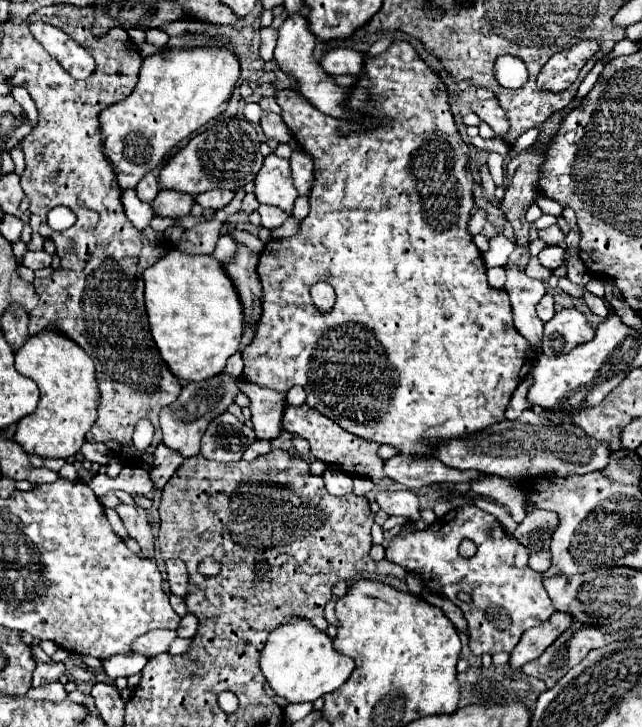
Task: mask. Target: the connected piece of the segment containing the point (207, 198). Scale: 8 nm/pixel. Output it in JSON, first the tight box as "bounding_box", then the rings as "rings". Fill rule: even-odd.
{"bounding_box":[196,189,234,209],"rings":[[[212,189],[212,191],[200,193],[196,197],[196,203],[200,203],[204,209],[222,209],[232,201],[232,193],[234,191],[230,189]]]}

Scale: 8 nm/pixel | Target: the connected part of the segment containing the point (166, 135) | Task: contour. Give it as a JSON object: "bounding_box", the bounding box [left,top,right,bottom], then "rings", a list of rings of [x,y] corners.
{"bounding_box":[98,47,240,189],"rings":[[[170,47],[170,49],[166,49],[164,53],[146,57],[144,63],[142,63],[142,67],[140,67],[140,79],[138,79],[136,89],[132,91],[132,95],[126,97],[124,101],[116,103],[116,105],[110,105],[110,107],[104,109],[104,111],[100,113],[100,117],[98,117],[98,119],[100,119],[100,131],[102,131],[102,137],[104,137],[104,153],[106,153],[106,157],[110,159],[110,163],[112,163],[112,167],[114,167],[114,173],[116,173],[116,177],[118,177],[120,187],[122,187],[122,189],[134,189],[134,187],[138,185],[138,181],[140,181],[146,173],[156,171],[156,169],[164,163],[164,159],[166,159],[166,155],[170,153],[172,147],[176,147],[182,139],[186,139],[186,137],[188,137],[190,133],[194,133],[198,127],[202,127],[202,125],[206,125],[208,121],[212,121],[212,119],[216,119],[218,115],[222,115],[222,113],[226,111],[228,103],[230,103],[230,97],[232,97],[232,93],[234,93],[234,87],[236,87],[238,79],[240,79],[240,65],[238,65],[236,55],[234,55],[232,51],[228,51],[228,49],[218,49],[218,47],[194,47],[194,49]]]}

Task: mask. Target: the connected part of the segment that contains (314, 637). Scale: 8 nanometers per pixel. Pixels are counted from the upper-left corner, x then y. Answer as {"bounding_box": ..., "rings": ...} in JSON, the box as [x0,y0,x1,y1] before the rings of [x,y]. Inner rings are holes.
{"bounding_box":[260,617,354,703],"rings":[[[290,617],[284,625],[276,627],[264,645],[260,659],[262,673],[268,685],[276,695],[288,699],[290,703],[298,701],[316,701],[318,697],[338,689],[352,673],[354,661],[338,653],[332,645],[332,639],[316,629],[306,617]]]}

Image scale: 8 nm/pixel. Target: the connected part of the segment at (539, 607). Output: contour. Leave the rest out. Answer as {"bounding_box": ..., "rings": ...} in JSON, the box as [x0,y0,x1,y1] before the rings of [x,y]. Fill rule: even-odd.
{"bounding_box":[386,505,556,657],"rings":[[[474,505],[452,509],[424,531],[394,537],[386,549],[386,559],[402,565],[406,571],[420,573],[426,587],[448,597],[464,611],[470,649],[478,657],[484,653],[510,653],[526,629],[544,623],[556,611],[538,573],[528,565],[526,547],[510,539],[494,515],[484,513]],[[462,539],[470,539],[478,545],[474,557],[462,557],[458,553]],[[458,593],[470,595],[468,601],[460,599]]]}

